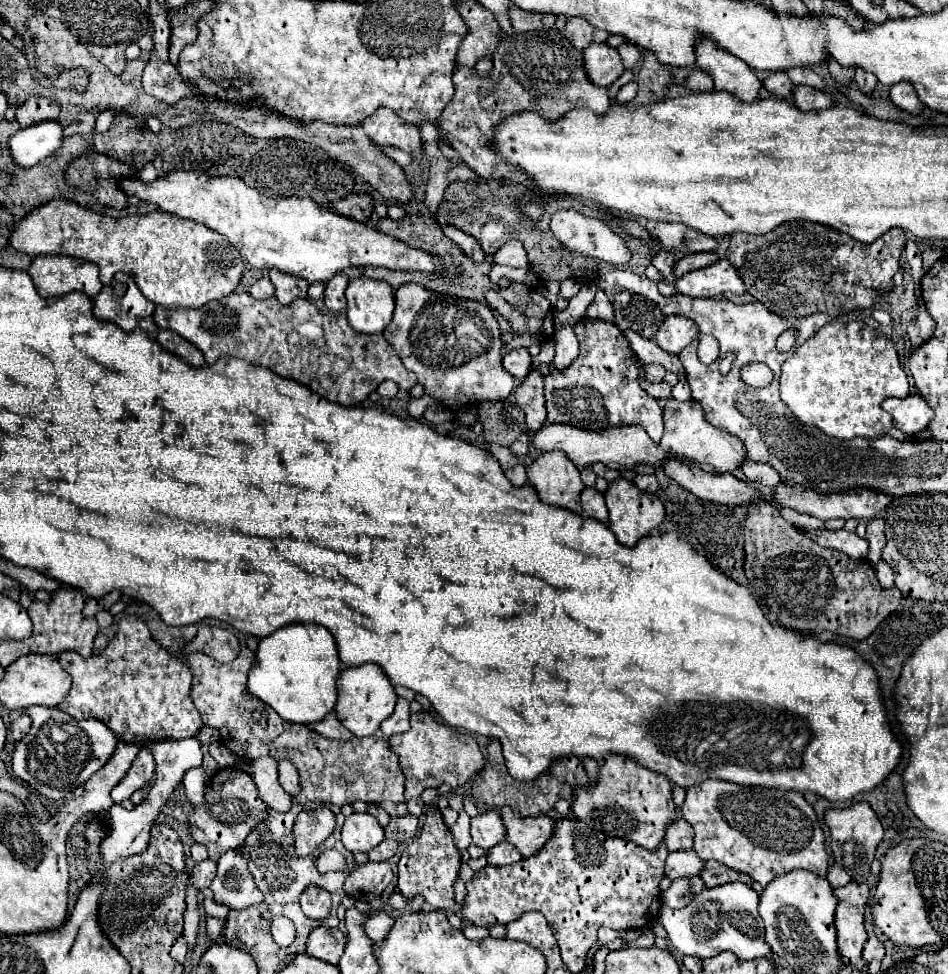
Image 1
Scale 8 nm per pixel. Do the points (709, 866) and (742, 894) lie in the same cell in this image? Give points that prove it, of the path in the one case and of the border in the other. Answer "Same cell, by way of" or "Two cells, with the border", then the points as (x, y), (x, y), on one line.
Two cells, with the border (706, 889), (712, 889), (712, 887), (719, 887), (720, 885), (725, 885), (731, 882), (745, 883), (746, 885), (750, 886)

